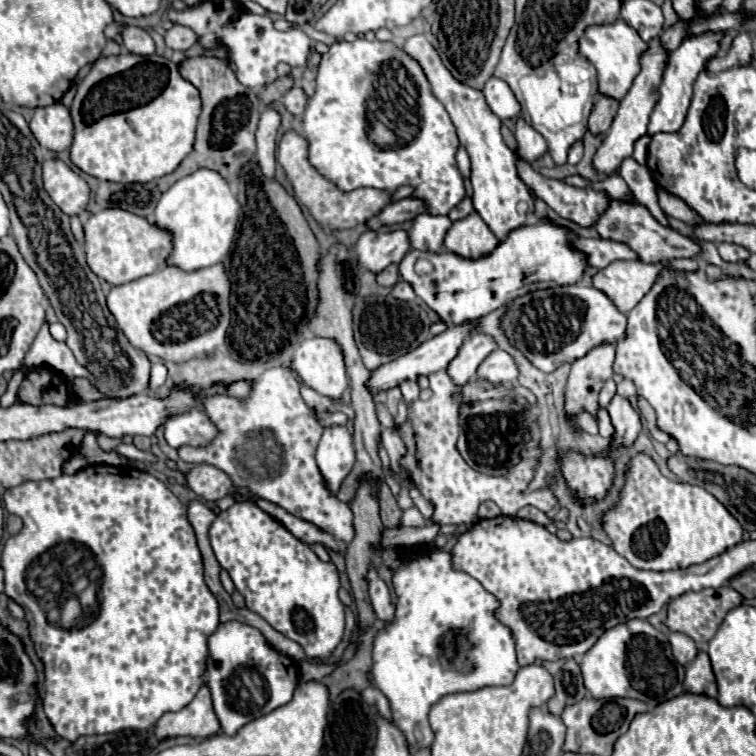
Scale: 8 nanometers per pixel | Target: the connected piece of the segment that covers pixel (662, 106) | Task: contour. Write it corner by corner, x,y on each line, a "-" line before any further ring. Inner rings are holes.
702,34
702,36
690,36
686,38
670,56
668,56
668,66
664,70
662,76
662,84
658,88
660,98
652,110
650,116
650,124
648,124
648,136
654,136
658,132
678,132
686,120
686,112
692,100
692,84
696,80
696,76
706,68
706,64
720,52
718,42
720,42
722,34

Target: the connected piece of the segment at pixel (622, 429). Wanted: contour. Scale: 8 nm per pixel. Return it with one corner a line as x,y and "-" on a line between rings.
614,396
610,406
608,406
612,424
616,428
616,442
618,444
632,444
636,440
636,436
640,434
642,426
640,426
640,412
630,404
630,400
626,400
624,396

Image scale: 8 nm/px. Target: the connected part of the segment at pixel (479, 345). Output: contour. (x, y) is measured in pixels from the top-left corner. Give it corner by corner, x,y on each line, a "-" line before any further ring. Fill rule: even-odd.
480,332
480,334
470,336
470,340
462,344
458,356
448,364
448,372
454,384
466,384
470,378
474,378
482,360
496,348
498,348
496,340
488,334

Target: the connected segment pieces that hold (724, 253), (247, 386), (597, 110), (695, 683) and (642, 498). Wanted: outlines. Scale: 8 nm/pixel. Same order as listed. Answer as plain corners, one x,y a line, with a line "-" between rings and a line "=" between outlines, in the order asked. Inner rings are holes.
718,244
718,252
722,256
722,260
726,262
740,262
746,260
746,256
750,256
750,252
738,244
=
236,382
228,390
222,390
222,392
230,394
230,396
236,396
236,398
246,398
250,394
250,390
252,390
250,382
=
600,94
600,96
596,98
594,112
590,114
590,120
588,120
590,132
592,132
592,134
604,134
604,132
608,132
612,120
614,120
616,110
618,110
618,100
=
700,652
696,660
686,668
684,690
688,694
704,694
708,698
716,698
716,680
706,652
=
640,452
630,458
624,476
624,488
620,490
620,500
602,514
600,522
602,530
612,542
612,548
640,570
678,570
702,564
724,554
728,548
736,546
742,540
742,526
710,492
700,486
668,480
666,476
662,476
662,472
658,472
656,462

